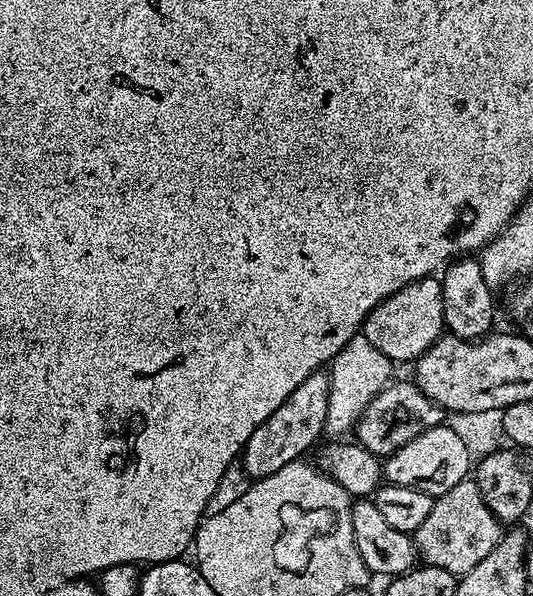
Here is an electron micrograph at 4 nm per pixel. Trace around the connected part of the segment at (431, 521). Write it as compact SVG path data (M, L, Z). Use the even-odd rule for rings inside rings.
M465 480L433 501L430 516L426 516L422 528L416 530L414 541L417 555L427 565L446 568L451 574L460 576L494 552L501 533L502 523L492 515L490 508L486 508L486 500L482 500L476 481Z

